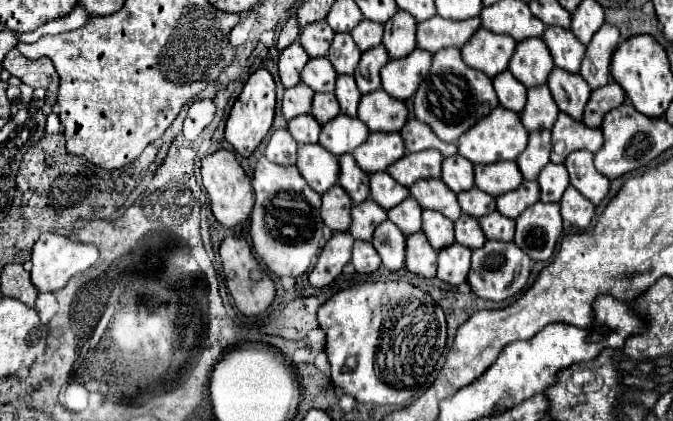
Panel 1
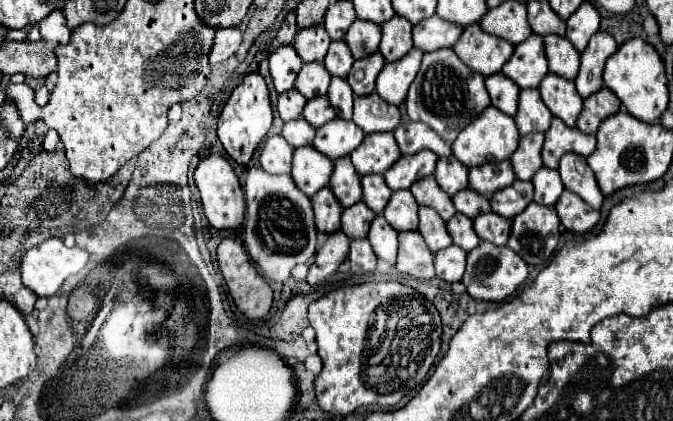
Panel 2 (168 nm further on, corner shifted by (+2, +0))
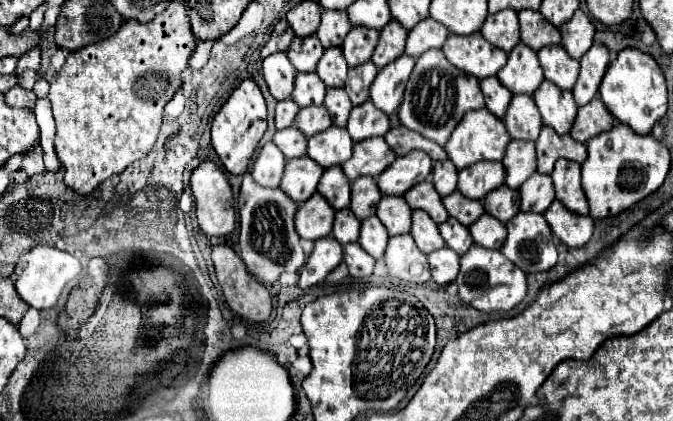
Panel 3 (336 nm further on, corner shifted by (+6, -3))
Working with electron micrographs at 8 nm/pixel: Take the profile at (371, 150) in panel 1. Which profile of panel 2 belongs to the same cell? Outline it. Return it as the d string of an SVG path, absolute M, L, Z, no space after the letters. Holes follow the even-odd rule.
M392 132L368 134L364 142L350 154L352 164L360 176L364 174L382 174L402 156Z

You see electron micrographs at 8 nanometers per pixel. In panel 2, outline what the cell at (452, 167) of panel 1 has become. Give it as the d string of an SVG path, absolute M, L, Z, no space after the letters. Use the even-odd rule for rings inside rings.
M456 156L440 158L436 164L434 178L438 180L440 188L450 196L468 188L468 168L462 162L458 162Z

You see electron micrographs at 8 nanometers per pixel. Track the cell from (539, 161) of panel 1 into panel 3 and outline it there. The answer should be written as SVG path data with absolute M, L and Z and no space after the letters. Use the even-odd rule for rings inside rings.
M510 141L504 153L506 185L518 189L532 173L536 173L536 153L532 141Z

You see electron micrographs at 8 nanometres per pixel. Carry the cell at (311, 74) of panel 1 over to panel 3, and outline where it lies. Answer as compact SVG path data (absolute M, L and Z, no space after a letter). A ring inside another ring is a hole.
M298 73L292 99L298 103L298 107L308 105L322 105L326 93L326 85L320 81L316 73Z

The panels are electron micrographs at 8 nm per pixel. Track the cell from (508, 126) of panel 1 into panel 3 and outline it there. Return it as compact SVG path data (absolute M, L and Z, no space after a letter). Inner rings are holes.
M476 109L462 117L460 125L456 125L456 131L452 131L452 137L448 139L448 145L444 149L448 153L448 159L456 165L456 169L464 169L466 165L472 165L476 161L502 161L508 143L510 137L502 119L492 117L488 109Z

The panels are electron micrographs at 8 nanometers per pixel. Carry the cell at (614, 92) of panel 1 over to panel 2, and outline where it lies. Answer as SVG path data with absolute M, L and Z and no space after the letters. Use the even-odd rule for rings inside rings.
M602 88L584 100L584 108L576 126L586 134L596 134L600 122L616 114L618 110L620 110L620 100L616 98L616 94L608 88Z

